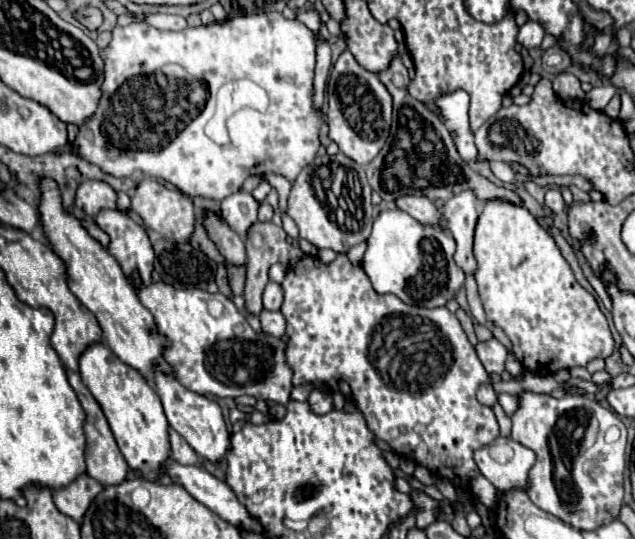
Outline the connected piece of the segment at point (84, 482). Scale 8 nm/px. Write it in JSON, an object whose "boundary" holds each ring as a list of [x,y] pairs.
{"boundary":[[[85,473],[69,483],[69,487],[59,487],[57,491],[53,491],[53,501],[61,513],[81,521],[89,503],[101,489],[103,485]]]}

